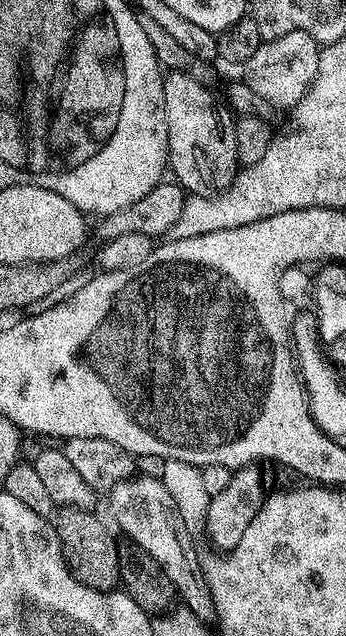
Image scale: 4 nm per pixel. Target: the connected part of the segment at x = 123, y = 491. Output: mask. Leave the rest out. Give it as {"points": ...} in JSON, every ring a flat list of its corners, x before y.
{"points":[[136,474,134,477,130,477,127,479,122,479,118,484,113,486,109,492,109,498,111,498,111,515,115,518,115,523,120,527,121,530,124,531,126,538,130,540,130,542,136,543,137,545,141,545,141,549,145,549,145,553,149,553,153,557,153,561,157,561,157,565,161,565,161,569,165,569,165,577,169,577,169,581,171,584,175,586,178,598,182,601,184,606,187,606,195,615,200,617,209,617,214,614,214,603,211,597,211,590,207,585,207,579,203,575,203,564,201,562,201,554,199,555,199,551,195,548,195,543,193,540,193,533,191,530,185,525,185,521,181,517,181,513,177,509,177,505,173,501,173,497,169,497,169,489,165,489,165,485,163,484,162,478,154,479,153,476,147,476,143,474]]}

